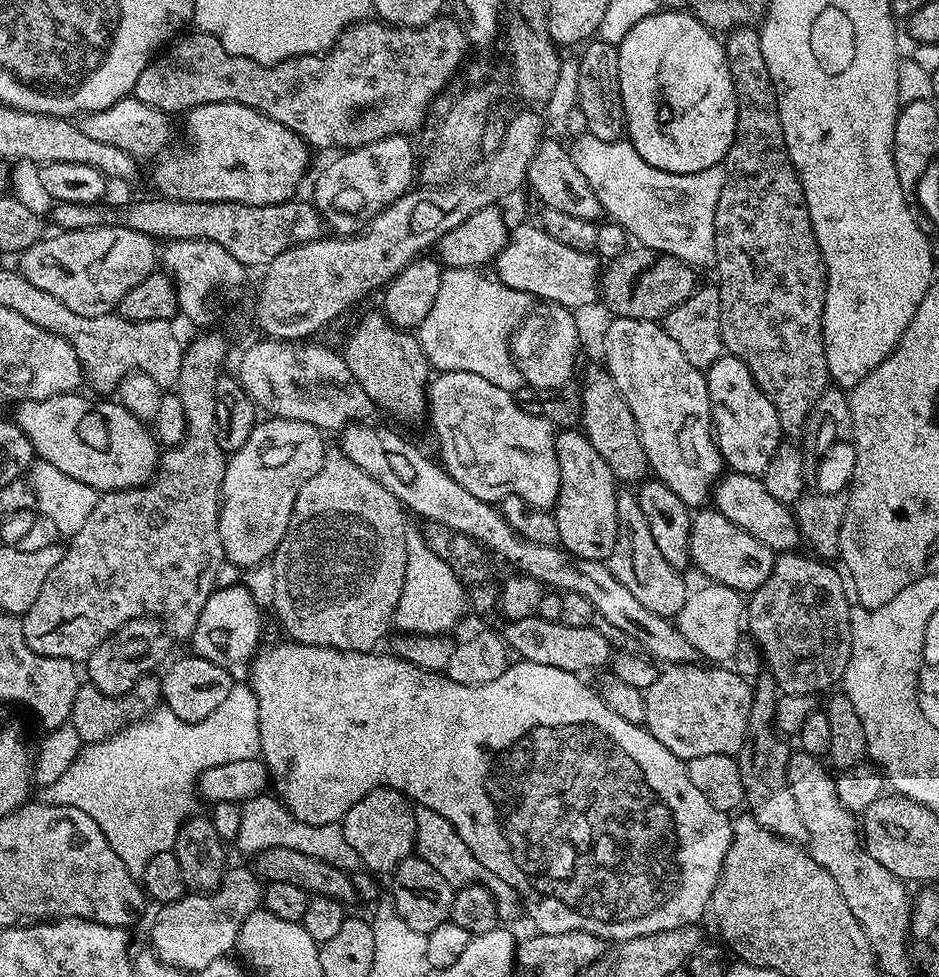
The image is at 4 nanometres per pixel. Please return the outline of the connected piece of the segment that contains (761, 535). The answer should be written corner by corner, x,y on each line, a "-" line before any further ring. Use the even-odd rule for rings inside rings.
729,471
721,475
714,485
714,507
734,526
742,526
758,542
762,542
773,553
791,552
801,543
800,528
796,524
793,509
789,505
778,502
778,498
770,498
770,490
766,490
763,479
759,476

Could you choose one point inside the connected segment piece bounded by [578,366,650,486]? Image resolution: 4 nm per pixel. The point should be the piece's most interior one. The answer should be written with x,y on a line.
605,420

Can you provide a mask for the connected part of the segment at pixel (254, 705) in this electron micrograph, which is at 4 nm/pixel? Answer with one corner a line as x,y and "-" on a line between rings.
236,682
233,683
230,694
226,697
226,702
222,702
222,706
218,706
218,710
214,710
214,714
210,714
210,718
206,718
202,722
187,724
182,722
182,718
174,715
169,708
161,706
155,712
151,712
145,720
140,720
136,724
128,725
127,728
123,728
120,732
115,732
108,740
103,740
97,744
84,744
80,749
80,753
74,758
74,762
70,762
70,770
66,770
66,774
62,774
62,778
58,778
58,782
50,782
39,789
39,799
43,803
53,804
54,806
74,806
78,810
82,810
82,814
90,814
90,818
94,818
94,822
98,822
98,830
102,830
102,834
106,834
106,842
110,842
114,854
118,854
118,858
122,858
122,866
126,866
126,870
131,876
140,878
143,877
146,862
150,862
150,858
154,858
154,854
162,854
169,851
176,843
180,827
188,820
189,816
197,811
196,800
198,801
200,775
210,766
222,766
226,762
254,760
259,756
258,698
254,694
251,683
244,682
244,684
240,684
240,682

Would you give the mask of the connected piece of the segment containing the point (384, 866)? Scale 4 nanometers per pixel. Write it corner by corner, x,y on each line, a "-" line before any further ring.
375,788
362,802
350,806
342,827
346,842
358,850
361,865
373,874
391,874
413,855
416,846
416,814
407,796
393,788

